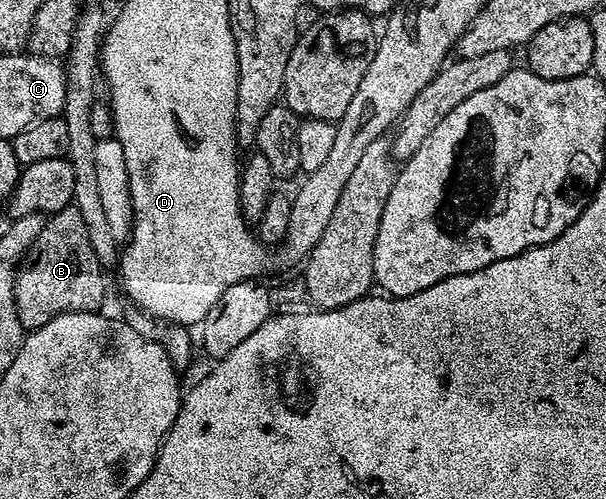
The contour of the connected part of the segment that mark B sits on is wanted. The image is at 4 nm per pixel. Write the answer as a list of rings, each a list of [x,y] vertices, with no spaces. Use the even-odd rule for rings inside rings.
[[[76,206],[62,209],[47,220],[31,259],[28,271],[21,270],[16,280],[16,308],[26,329],[41,327],[66,313],[99,312],[103,308],[105,268],[94,253],[86,221]]]

